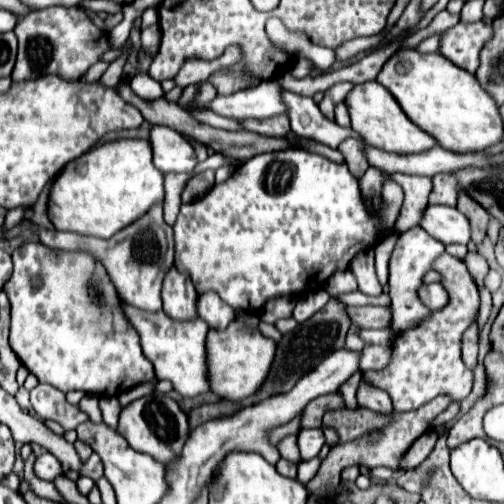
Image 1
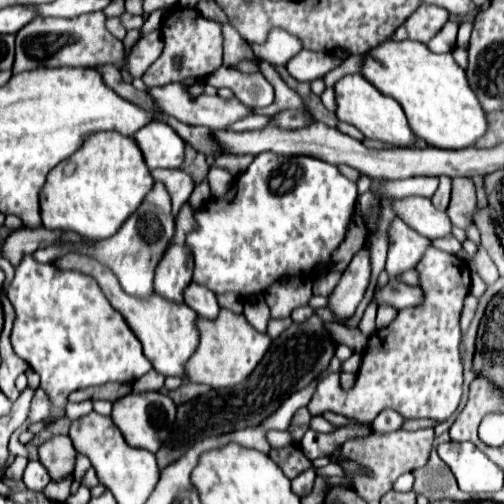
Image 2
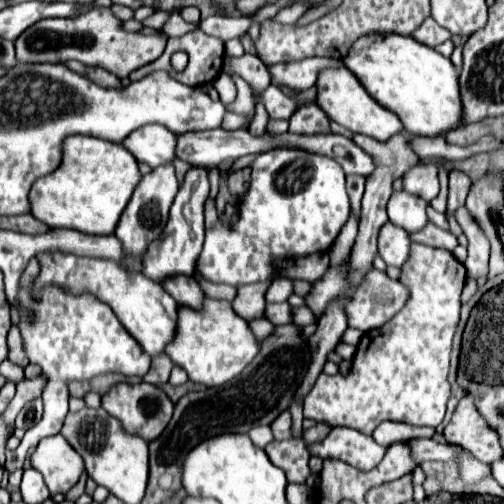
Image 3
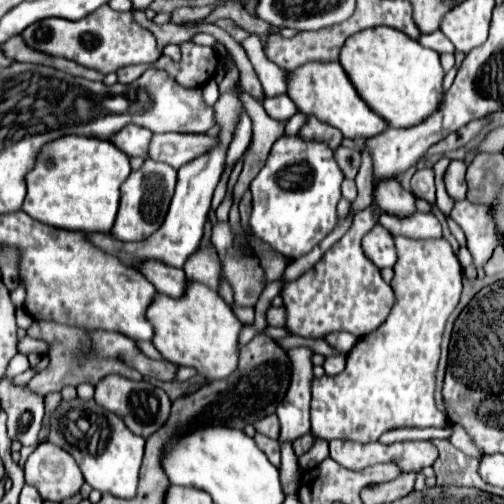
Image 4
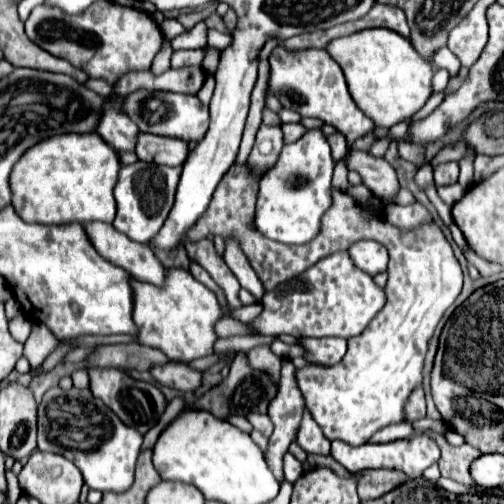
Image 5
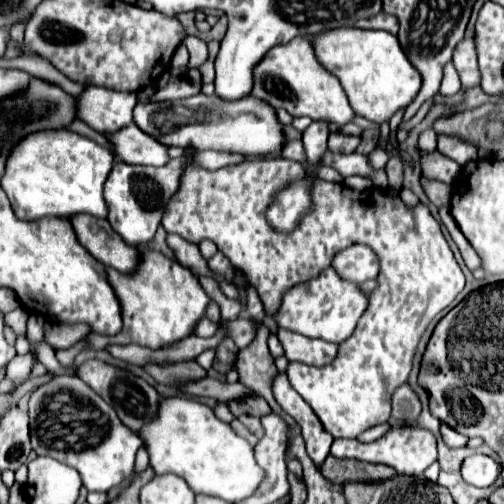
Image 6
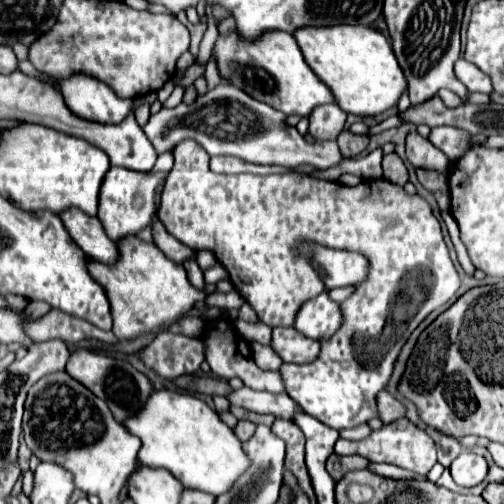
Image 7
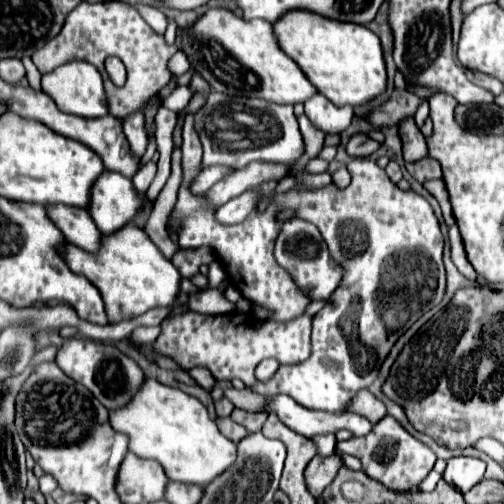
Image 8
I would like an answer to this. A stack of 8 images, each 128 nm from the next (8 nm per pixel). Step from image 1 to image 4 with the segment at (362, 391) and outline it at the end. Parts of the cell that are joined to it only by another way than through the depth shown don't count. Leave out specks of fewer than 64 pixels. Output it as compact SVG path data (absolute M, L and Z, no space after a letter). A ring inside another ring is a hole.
M394 428L388 430L378 438L380 444L392 444L392 442L402 442L402 440L434 440L434 438L444 438L448 440L452 436L452 428Z

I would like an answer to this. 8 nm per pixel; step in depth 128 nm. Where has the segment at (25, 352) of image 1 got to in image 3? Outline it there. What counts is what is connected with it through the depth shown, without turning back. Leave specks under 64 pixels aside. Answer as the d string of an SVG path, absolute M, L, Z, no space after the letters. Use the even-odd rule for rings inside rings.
M48 286L42 292L42 300L30 298L30 288L20 290L18 294L20 304L30 310L28 320L20 320L20 332L26 344L26 352L30 362L38 364L42 372L48 376L48 384L44 388L44 416L42 420L26 430L20 446L10 452L6 450L6 464L8 472L22 468L26 452L42 438L54 436L60 432L62 422L68 414L68 382L70 380L90 380L104 372L120 372L124 376L146 376L150 370L150 356L142 350L142 346L124 330L118 318L112 314L108 304L102 304L92 294L74 296L64 292L58 286Z

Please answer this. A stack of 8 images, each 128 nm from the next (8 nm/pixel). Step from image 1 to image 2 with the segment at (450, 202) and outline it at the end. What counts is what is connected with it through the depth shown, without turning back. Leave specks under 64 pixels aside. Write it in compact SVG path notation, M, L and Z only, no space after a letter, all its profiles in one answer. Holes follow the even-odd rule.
M440 176L440 186L436 190L436 194L432 196L432 204L438 210L446 210L448 202L450 202L450 188L452 188L452 180L448 176Z

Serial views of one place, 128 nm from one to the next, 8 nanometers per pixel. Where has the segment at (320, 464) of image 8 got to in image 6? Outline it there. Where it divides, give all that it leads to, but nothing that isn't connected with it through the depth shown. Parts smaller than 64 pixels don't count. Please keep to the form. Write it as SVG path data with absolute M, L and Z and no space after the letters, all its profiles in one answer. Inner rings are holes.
M332 454L320 466L320 472L334 484L342 484L346 480L386 480L396 474L394 468L384 466L384 464L368 464L360 460L340 460Z

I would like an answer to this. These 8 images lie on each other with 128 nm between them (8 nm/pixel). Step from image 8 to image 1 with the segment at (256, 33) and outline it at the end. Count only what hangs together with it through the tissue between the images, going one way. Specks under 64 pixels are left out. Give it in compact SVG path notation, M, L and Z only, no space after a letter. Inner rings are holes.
M374 80L364 82L364 84L354 84L354 88L348 92L348 96L346 96L344 102L348 106L350 126L370 146L376 146L376 148L386 150L386 152L396 152L396 154L418 154L418 152L430 150L432 146L438 144L430 134L426 134L424 130L420 130L404 114L404 110L396 102L396 98L388 90L384 90L384 86L380 86Z

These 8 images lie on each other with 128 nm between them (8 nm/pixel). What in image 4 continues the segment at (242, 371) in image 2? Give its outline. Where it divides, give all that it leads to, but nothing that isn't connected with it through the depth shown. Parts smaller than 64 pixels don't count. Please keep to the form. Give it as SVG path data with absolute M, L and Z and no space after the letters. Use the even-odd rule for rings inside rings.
M188 280L188 296L180 296L180 300L158 292L156 300L148 306L148 320L152 320L154 328L152 344L164 360L178 366L192 366L206 380L220 380L236 370L242 324L220 294L208 286Z

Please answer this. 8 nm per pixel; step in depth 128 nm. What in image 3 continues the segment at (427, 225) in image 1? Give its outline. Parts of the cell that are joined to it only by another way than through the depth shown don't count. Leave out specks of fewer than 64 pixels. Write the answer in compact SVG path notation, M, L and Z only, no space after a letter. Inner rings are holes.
M406 190L392 192L388 200L388 218L392 224L408 232L418 232L428 222L426 202Z

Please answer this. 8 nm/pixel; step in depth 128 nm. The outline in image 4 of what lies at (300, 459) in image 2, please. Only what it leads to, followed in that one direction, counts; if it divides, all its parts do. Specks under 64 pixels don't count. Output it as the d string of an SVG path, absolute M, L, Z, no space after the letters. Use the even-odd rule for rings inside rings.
M254 434L254 442L258 444L258 448L268 456L268 460L278 468L280 466L280 446L276 440L270 440L268 436L262 436L262 434Z

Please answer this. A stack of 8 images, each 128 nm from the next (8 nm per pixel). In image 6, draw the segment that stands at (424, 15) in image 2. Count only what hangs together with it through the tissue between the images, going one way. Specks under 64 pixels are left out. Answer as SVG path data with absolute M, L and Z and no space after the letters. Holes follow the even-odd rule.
M450 62L444 70L444 80L442 80L442 86L440 86L440 94L442 96L454 96L456 92L460 92L460 80L458 80L458 74L456 74L452 62Z

